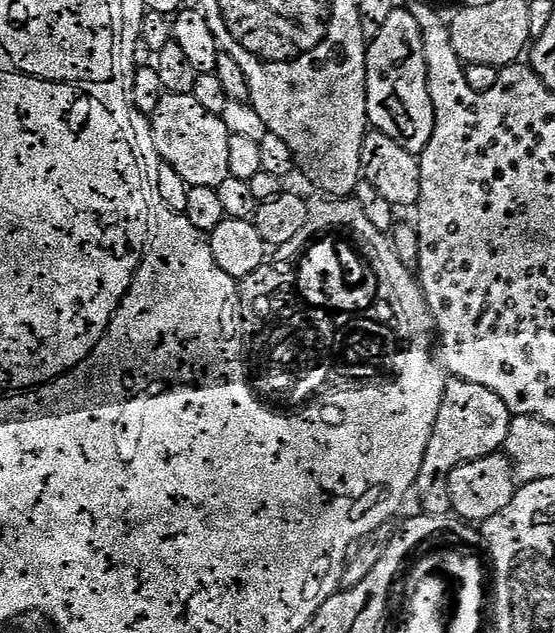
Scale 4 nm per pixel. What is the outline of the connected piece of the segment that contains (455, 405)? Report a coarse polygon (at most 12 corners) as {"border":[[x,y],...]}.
{"border":[[449,379],[414,485],[452,510],[448,476],[496,454],[512,416],[487,387]]}

